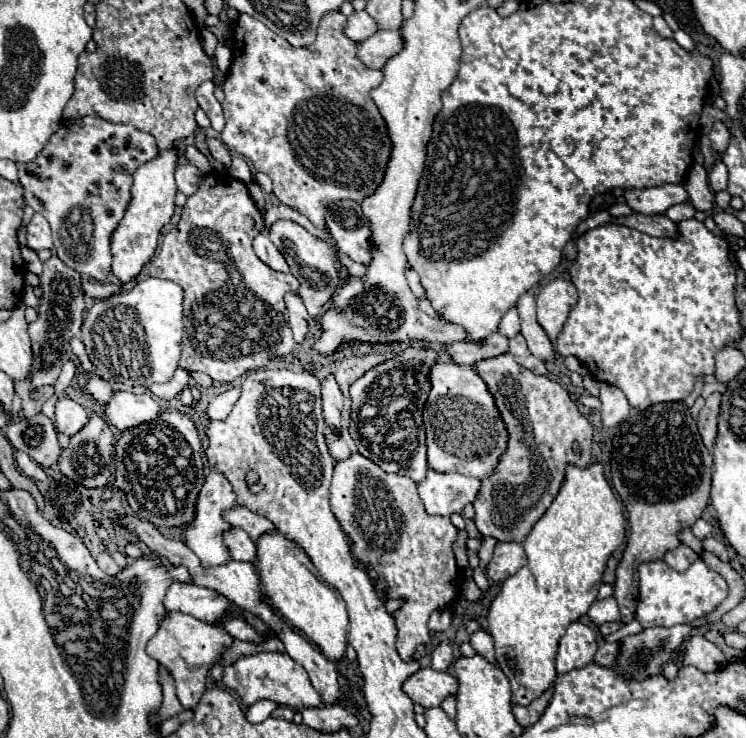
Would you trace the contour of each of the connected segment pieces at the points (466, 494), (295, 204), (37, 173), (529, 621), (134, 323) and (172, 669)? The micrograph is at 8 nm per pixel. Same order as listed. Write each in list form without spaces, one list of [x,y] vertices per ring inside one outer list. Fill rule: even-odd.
[[[427,471],[425,481],[419,485],[419,499],[427,515],[449,517],[453,513],[463,515],[465,505],[477,499],[481,481],[465,477],[461,473],[435,473]]]
[[[339,11],[335,13],[329,13],[325,15],[325,19],[321,19],[321,25],[319,25],[319,33],[317,33],[317,41],[309,47],[303,47],[303,49],[295,49],[291,47],[285,39],[281,39],[281,35],[273,33],[269,27],[265,27],[261,21],[253,19],[251,15],[247,13],[241,13],[237,23],[235,23],[235,29],[233,29],[233,63],[231,63],[231,69],[227,73],[227,79],[223,83],[223,91],[225,91],[225,101],[223,101],[223,113],[225,113],[225,129],[221,131],[221,141],[235,153],[241,153],[245,159],[249,159],[257,171],[269,175],[273,179],[273,193],[289,207],[297,209],[299,213],[303,213],[317,229],[325,229],[325,213],[327,213],[327,207],[335,201],[343,201],[343,199],[353,199],[353,201],[363,201],[365,197],[373,195],[377,191],[377,187],[381,185],[383,181],[383,175],[385,175],[385,169],[387,169],[387,163],[391,159],[391,139],[389,139],[389,131],[387,131],[387,125],[385,125],[385,119],[381,117],[377,105],[373,103],[369,91],[373,87],[377,87],[381,81],[383,81],[383,71],[377,71],[377,69],[369,69],[363,61],[359,61],[357,57],[357,43],[351,41],[347,35],[345,35],[345,23],[347,23],[347,17],[341,15]]]
[[[85,117],[63,121],[33,161],[17,163],[19,181],[25,189],[25,203],[49,221],[57,257],[65,265],[69,265],[81,275],[87,275],[93,281],[105,283],[107,275],[111,273],[111,235],[123,219],[125,209],[131,201],[133,173],[141,163],[147,163],[157,155],[157,143],[149,133],[137,131],[129,125],[109,123],[101,117]]]
[[[595,461],[587,467],[577,467],[573,463],[565,469],[565,479],[561,489],[545,515],[535,523],[531,533],[527,535],[523,549],[527,555],[527,565],[521,567],[513,577],[509,577],[497,597],[489,607],[489,635],[493,637],[497,665],[511,681],[513,703],[529,705],[533,699],[541,697],[545,689],[549,689],[557,677],[555,673],[555,655],[557,643],[565,635],[569,623],[577,621],[581,615],[587,615],[589,607],[597,599],[597,591],[601,587],[601,575],[611,553],[625,539],[625,515],[623,505],[609,485],[605,477],[603,463]]]
[[[145,279],[139,281],[131,291],[117,293],[109,299],[95,301],[87,311],[81,327],[81,341],[95,365],[99,377],[109,383],[123,383],[129,387],[149,387],[151,383],[165,383],[173,377],[179,355],[183,349],[183,289],[173,281]]]
[[[169,613],[157,631],[157,635],[149,641],[149,655],[163,663],[163,667],[169,669],[169,673],[175,679],[177,697],[185,709],[195,709],[203,691],[205,691],[205,679],[215,661],[223,657],[223,653],[231,647],[233,637],[221,627],[221,625],[209,625],[193,615],[187,613]]]

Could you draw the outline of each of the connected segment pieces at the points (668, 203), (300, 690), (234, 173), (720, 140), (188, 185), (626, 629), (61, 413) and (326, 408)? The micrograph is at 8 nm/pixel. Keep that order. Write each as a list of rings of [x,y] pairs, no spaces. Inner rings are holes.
[[[661,185],[649,189],[627,189],[627,205],[643,215],[665,215],[669,207],[685,203],[689,195],[681,185]]]
[[[263,651],[249,657],[241,657],[237,663],[225,667],[223,683],[225,687],[237,693],[245,707],[251,707],[261,699],[269,699],[297,711],[307,707],[319,707],[323,703],[321,695],[313,689],[307,671],[299,663],[295,663],[287,653]]]
[[[235,155],[233,157],[233,163],[231,163],[231,167],[227,171],[229,171],[231,177],[235,177],[235,179],[239,179],[243,183],[249,183],[251,181],[251,169],[249,169],[247,161],[241,155]]]
[[[715,121],[713,131],[709,133],[709,139],[711,139],[711,147],[717,153],[723,153],[727,149],[727,145],[729,145],[729,131],[727,131],[723,121]]]
[[[185,163],[185,165],[179,165],[179,167],[177,167],[177,171],[175,171],[175,181],[177,181],[179,191],[189,197],[189,195],[193,195],[193,193],[199,189],[199,185],[201,185],[201,181],[203,181],[203,173],[201,173],[195,165]]]
[[[633,619],[633,621],[624,625],[617,632],[605,637],[604,641],[616,642],[616,641],[619,641],[620,639],[622,639],[626,636],[640,633],[642,630],[643,630],[643,627],[640,625],[640,623],[636,619]]]
[[[61,397],[55,407],[55,427],[65,435],[75,435],[87,423],[85,409],[69,397]]]
[[[327,375],[321,383],[321,401],[323,401],[323,413],[327,423],[337,423],[341,427],[341,409],[343,409],[343,393],[335,381],[333,375]]]

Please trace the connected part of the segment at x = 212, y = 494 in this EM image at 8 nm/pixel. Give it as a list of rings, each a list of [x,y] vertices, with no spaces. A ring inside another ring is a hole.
[[[209,471],[205,477],[205,483],[197,495],[197,501],[195,501],[193,521],[177,529],[177,533],[181,535],[181,541],[199,557],[203,567],[215,567],[215,565],[223,565],[223,563],[231,561],[231,553],[223,543],[223,533],[231,531],[233,525],[229,525],[225,521],[225,513],[231,509],[237,509],[237,507],[241,507],[241,505],[237,501],[237,493],[233,491],[233,485],[229,483],[229,479],[221,471]]]

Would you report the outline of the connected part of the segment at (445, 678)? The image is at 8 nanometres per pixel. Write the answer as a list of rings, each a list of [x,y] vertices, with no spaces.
[[[431,667],[421,669],[415,675],[411,675],[403,687],[403,691],[415,703],[423,705],[425,709],[439,707],[445,697],[457,695],[457,689],[459,689],[459,683],[453,675],[443,673],[443,671],[435,671]]]

